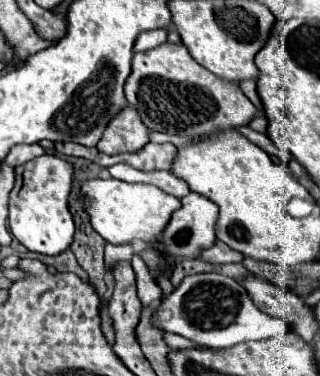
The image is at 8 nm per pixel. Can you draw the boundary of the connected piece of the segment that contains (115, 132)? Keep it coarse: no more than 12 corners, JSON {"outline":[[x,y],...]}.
{"outline":[[128,107],[110,121],[96,149],[138,151],[148,129]]}

